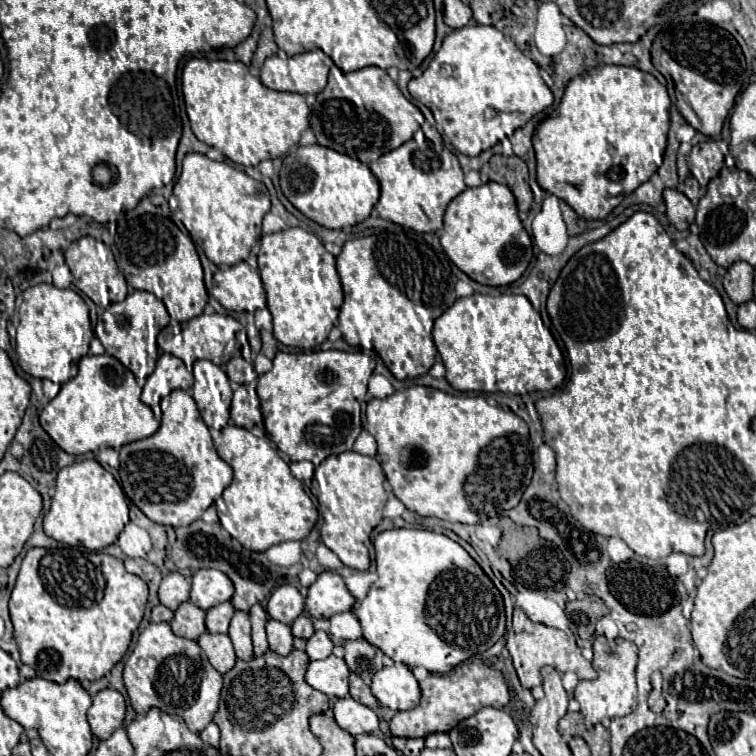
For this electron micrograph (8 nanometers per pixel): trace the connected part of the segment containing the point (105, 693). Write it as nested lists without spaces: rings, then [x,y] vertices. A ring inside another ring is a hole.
[[[102,689],[88,709],[88,723],[98,739],[108,739],[118,727],[122,727],[126,715],[124,697],[116,689]]]

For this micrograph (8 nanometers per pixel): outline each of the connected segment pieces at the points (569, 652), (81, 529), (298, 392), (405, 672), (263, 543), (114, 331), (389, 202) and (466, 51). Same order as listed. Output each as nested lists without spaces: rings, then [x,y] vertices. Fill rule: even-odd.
[[[520,607],[514,609],[512,631],[506,635],[506,647],[510,651],[510,657],[512,657],[512,663],[516,667],[518,677],[520,677],[522,687],[532,689],[532,687],[540,685],[540,669],[546,667],[546,665],[552,665],[560,673],[574,671],[580,679],[596,679],[596,671],[594,671],[592,663],[582,657],[582,653],[580,653],[574,637],[566,635],[560,629],[546,627],[542,623],[532,623]]]
[[[86,459],[60,469],[56,477],[56,495],[44,517],[44,533],[64,545],[82,543],[86,549],[100,551],[116,541],[120,529],[128,523],[128,501],[118,481],[94,459]]]
[[[336,349],[287,353],[280,351],[274,357],[274,367],[260,375],[256,391],[268,437],[276,447],[290,457],[290,461],[312,461],[320,465],[326,457],[350,451],[362,431],[360,407],[366,401],[366,387],[376,367],[376,361],[364,352],[346,352]]]
[[[402,663],[382,667],[372,677],[372,693],[380,705],[390,707],[392,711],[414,709],[420,703],[420,685],[410,667]]]
[[[226,425],[214,445],[218,455],[234,469],[232,483],[216,501],[220,523],[234,539],[238,539],[246,549],[266,551],[276,543],[292,539],[302,541],[310,535],[318,511],[302,483],[290,473],[288,463],[268,441],[252,435],[248,429]]]
[[[134,291],[122,303],[112,303],[102,315],[102,335],[96,335],[106,353],[116,357],[138,379],[146,379],[155,369],[159,356],[157,336],[169,324],[170,316],[160,299],[148,291]],[[162,313],[162,315],[160,315]],[[160,317],[160,323],[156,321]]]
[[[412,137],[408,143],[370,163],[370,169],[380,183],[380,199],[374,207],[378,215],[418,233],[442,229],[448,203],[466,189],[464,173],[456,155],[444,145],[434,145],[428,139],[422,139],[420,143]]]
[[[466,25],[452,31],[444,39],[440,51],[434,55],[430,67],[422,73],[422,77],[416,77],[408,83],[408,91],[412,99],[424,103],[432,111],[436,129],[445,143],[468,157],[476,157],[482,151],[494,147],[500,141],[500,133],[504,133],[506,137],[512,135],[554,101],[552,91],[540,77],[538,65],[530,57],[526,57],[508,35],[504,35],[496,27],[484,25]]]

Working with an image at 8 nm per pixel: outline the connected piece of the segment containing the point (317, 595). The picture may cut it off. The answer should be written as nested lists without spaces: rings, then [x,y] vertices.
[[[324,571],[308,589],[306,609],[314,619],[328,619],[336,613],[350,611],[354,601],[344,579],[334,571]]]

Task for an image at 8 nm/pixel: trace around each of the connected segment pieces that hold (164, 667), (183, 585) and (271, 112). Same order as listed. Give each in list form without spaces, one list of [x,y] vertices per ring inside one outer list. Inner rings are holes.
[[[150,623],[126,659],[124,685],[138,715],[148,713],[150,707],[158,707],[172,717],[184,719],[190,731],[200,733],[218,711],[222,675],[210,665],[196,641],[176,637],[168,623]]]
[[[170,573],[162,579],[160,589],[158,589],[160,603],[166,605],[168,609],[176,611],[180,603],[190,599],[190,579],[184,577],[182,573]]]
[[[190,59],[182,69],[182,93],[194,135],[244,167],[282,157],[308,129],[310,109],[304,95],[264,87],[240,61]]]

